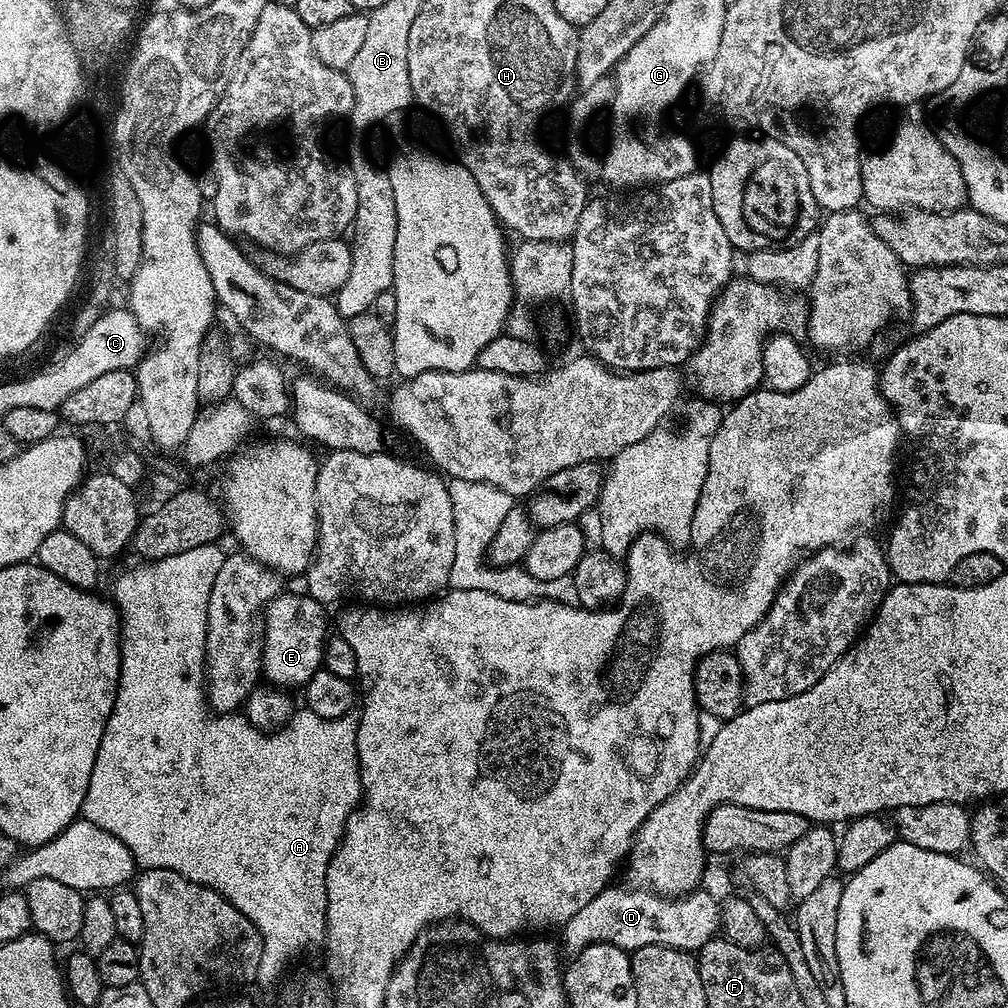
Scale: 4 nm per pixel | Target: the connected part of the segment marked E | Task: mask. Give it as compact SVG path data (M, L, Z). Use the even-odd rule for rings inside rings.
M278 595L262 613L262 676L269 685L281 690L303 689L314 678L314 674L321 671L326 641L330 636L328 620L324 617L325 605L319 604L313 596L301 596Z

